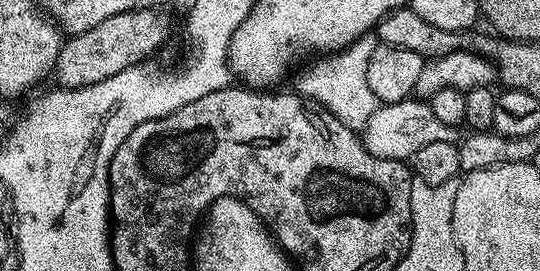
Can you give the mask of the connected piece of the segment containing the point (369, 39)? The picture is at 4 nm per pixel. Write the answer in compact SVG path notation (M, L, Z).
M374 34L362 35L356 43L341 51L324 54L299 79L298 94L317 101L322 107L327 107L337 121L341 121L349 129L358 132L373 117L373 113L381 105L379 98L369 89L369 57L373 57L377 46Z

